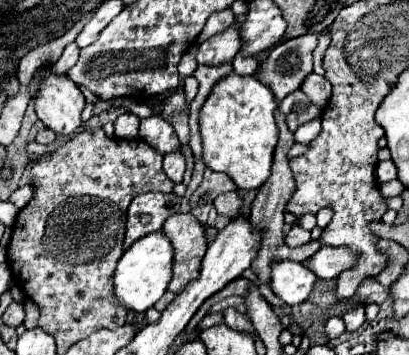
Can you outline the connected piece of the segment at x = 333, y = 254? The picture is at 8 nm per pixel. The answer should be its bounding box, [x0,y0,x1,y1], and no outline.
[303,245,357,279]

